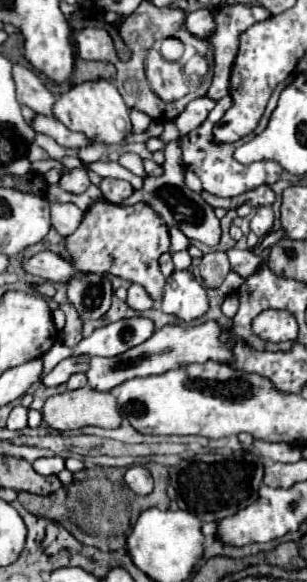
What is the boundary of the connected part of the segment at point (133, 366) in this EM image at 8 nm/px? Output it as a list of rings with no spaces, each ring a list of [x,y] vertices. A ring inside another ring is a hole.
[[[208,320],[204,324],[198,326],[164,326],[160,330],[156,330],[146,342],[114,356],[114,358],[100,358],[94,356],[90,362],[90,368],[86,372],[88,376],[88,384],[94,390],[112,390],[118,384],[136,378],[136,376],[154,376],[154,374],[162,374],[174,368],[184,368],[186,364],[204,364],[208,360],[218,360],[218,362],[234,362],[234,340],[220,340],[222,332],[226,328],[220,326],[216,320]]]

